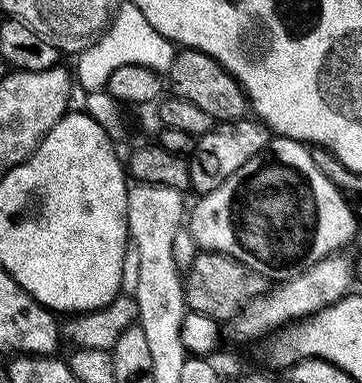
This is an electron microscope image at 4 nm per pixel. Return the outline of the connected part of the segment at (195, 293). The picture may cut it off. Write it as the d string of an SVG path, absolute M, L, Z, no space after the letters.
M201 251L196 255L187 267L183 281L185 308L217 321L235 320L247 303L254 302L270 287L270 280L266 276L254 273L254 269L242 265L242 261L217 251Z

